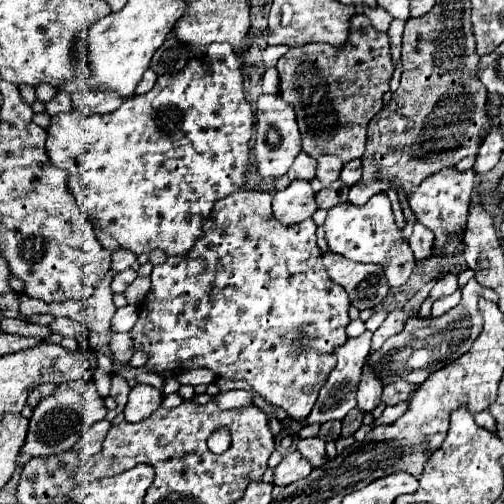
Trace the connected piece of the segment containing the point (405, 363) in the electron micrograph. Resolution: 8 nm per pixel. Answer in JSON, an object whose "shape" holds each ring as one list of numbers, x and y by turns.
{"shape":[[471,278,463,288,461,288,461,304,447,312,441,318,409,318,403,332,391,336,383,344,379,352,371,352,367,356,369,368,383,380,383,386,395,380,407,380,411,384,423,384,429,374,435,370,437,362,447,362,455,360,461,354,465,354,473,340,479,336,479,328,483,324,479,308,477,308,477,296,485,296,485,288]]}

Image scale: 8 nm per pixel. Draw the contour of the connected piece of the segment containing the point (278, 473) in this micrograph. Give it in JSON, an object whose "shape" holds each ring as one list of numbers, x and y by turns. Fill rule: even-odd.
{"shape":[[295,450,295,452,287,454,287,456,281,460,281,464,273,470,273,472,275,472,275,476,273,476,273,486,289,486,289,484,293,484,293,482,309,476,311,470,313,470,311,464]]}

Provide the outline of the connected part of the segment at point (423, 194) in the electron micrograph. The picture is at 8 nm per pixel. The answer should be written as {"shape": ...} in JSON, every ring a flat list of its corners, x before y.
{"shape":[[443,168,441,172,425,178,411,194,409,194,409,206,415,212,417,220,425,224,435,234,435,246,441,248,445,240,457,232,467,222,467,208,471,200,471,190,475,184,473,170,457,172,455,168]]}

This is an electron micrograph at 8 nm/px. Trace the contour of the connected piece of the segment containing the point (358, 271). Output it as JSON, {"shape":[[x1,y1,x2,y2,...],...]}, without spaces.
{"shape":[[333,252,323,254,323,264,329,272,329,278,347,290,351,304,359,310,379,306,389,294,389,284,383,276,383,268,377,264,351,262,345,256]]}

